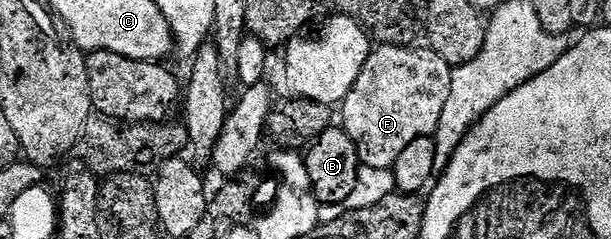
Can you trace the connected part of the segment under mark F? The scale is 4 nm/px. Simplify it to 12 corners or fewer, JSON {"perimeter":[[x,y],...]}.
{"perimeter":[[377,44],[342,103],[361,165],[432,137],[453,66]]}

